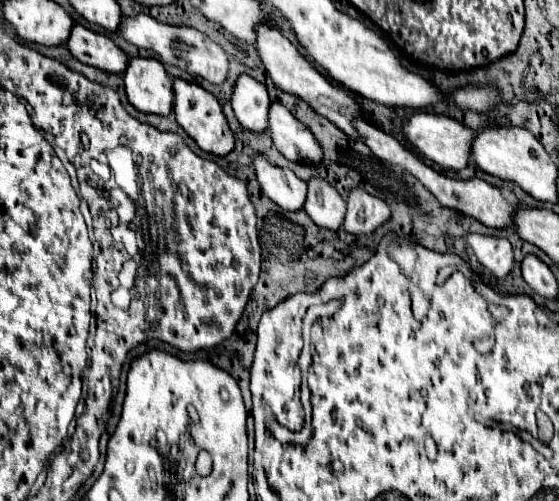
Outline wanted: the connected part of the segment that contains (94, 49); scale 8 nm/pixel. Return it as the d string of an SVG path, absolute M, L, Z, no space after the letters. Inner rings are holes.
M75 24L71 28L65 44L79 62L95 66L99 70L121 74L123 66L127 66L127 54L113 40L103 34L95 34L81 24Z

